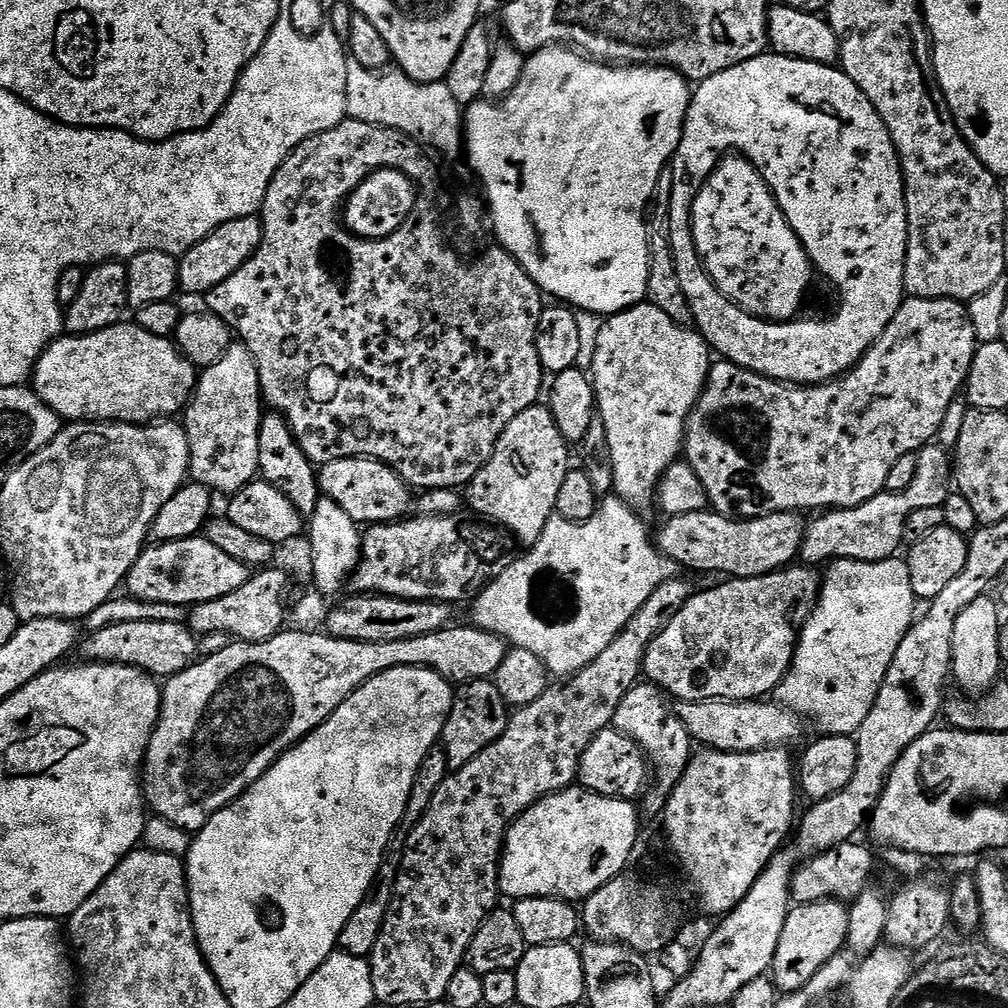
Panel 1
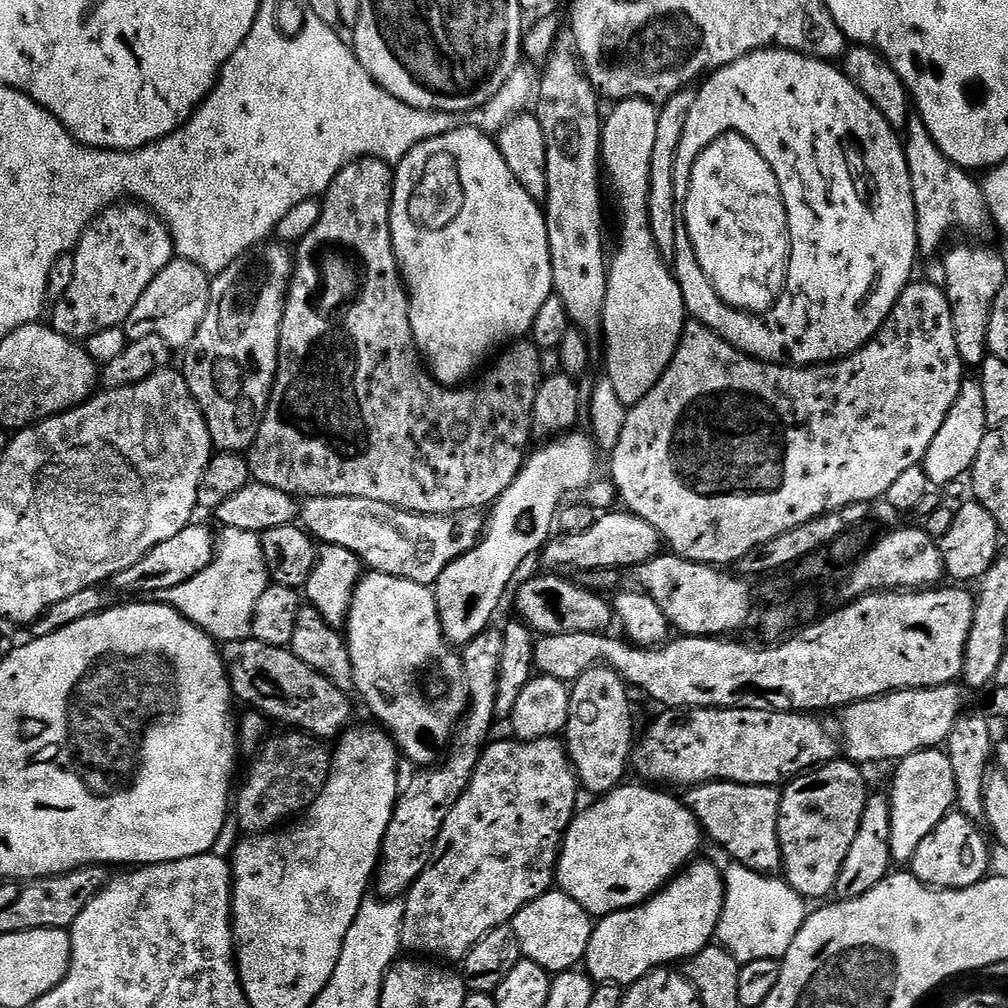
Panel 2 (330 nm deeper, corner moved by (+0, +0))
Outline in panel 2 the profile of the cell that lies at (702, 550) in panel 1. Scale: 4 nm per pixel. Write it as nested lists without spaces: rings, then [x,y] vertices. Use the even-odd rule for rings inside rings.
[[[608,510],[597,515],[594,526],[583,534],[556,534],[549,539],[542,549],[544,564],[549,573],[560,574],[569,568],[572,572],[602,572],[605,570],[621,570],[644,564],[652,556],[661,551],[660,536],[646,522],[646,518],[638,518],[627,510]]]

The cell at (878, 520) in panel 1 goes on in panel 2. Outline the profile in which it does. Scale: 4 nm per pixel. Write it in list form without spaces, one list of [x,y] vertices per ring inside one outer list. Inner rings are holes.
[[[972,376],[965,377],[959,388],[959,396],[950,408],[950,414],[947,415],[941,429],[935,434],[934,441],[930,442],[922,465],[933,487],[943,488],[971,471],[974,458],[978,456],[979,447],[982,446],[982,440],[989,427],[980,381]]]

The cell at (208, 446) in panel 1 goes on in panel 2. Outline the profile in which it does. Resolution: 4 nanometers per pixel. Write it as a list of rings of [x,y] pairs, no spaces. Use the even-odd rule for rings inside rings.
[[[261,242],[230,262],[226,270],[215,273],[206,318],[202,318],[202,326],[198,326],[198,332],[183,353],[183,378],[206,418],[213,445],[221,452],[247,453],[256,440],[264,412],[268,409],[272,383],[276,380],[276,369],[280,363],[280,323],[293,263],[294,256],[289,245]]]

